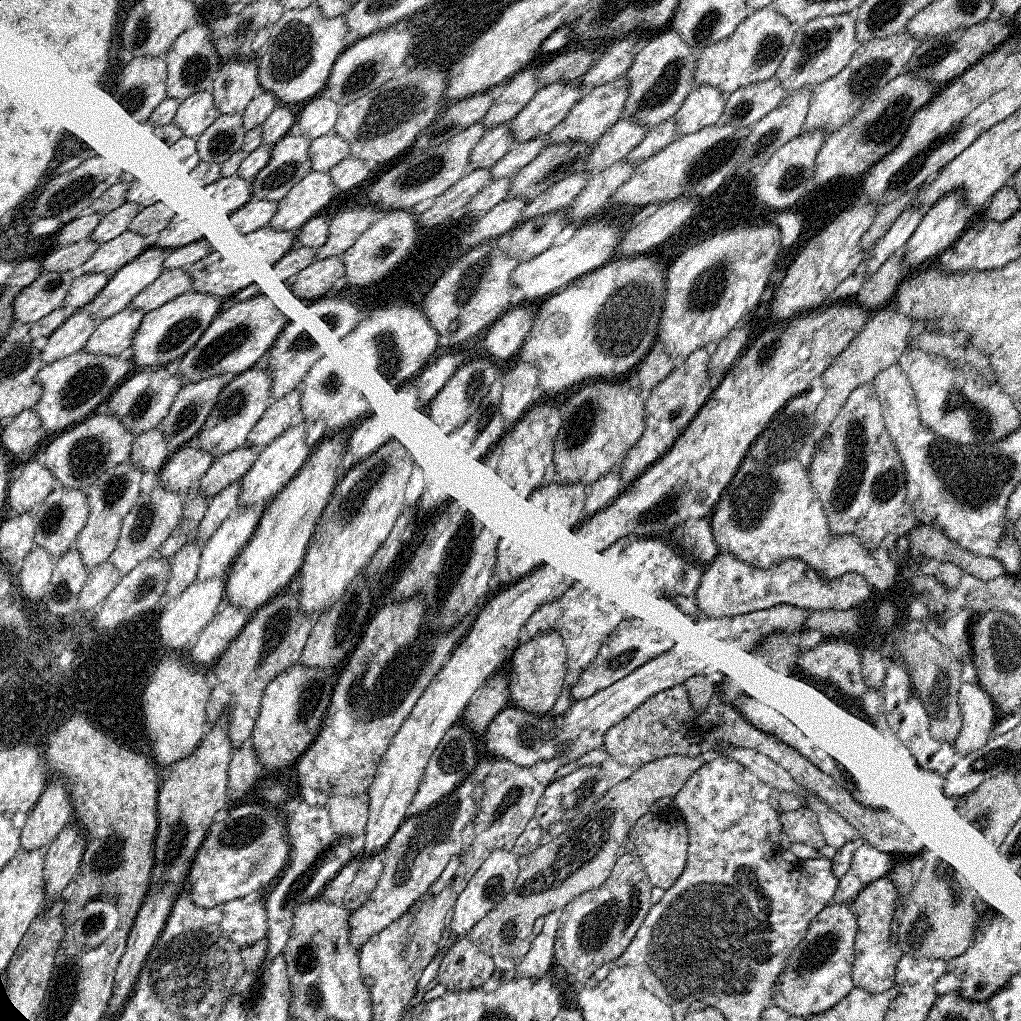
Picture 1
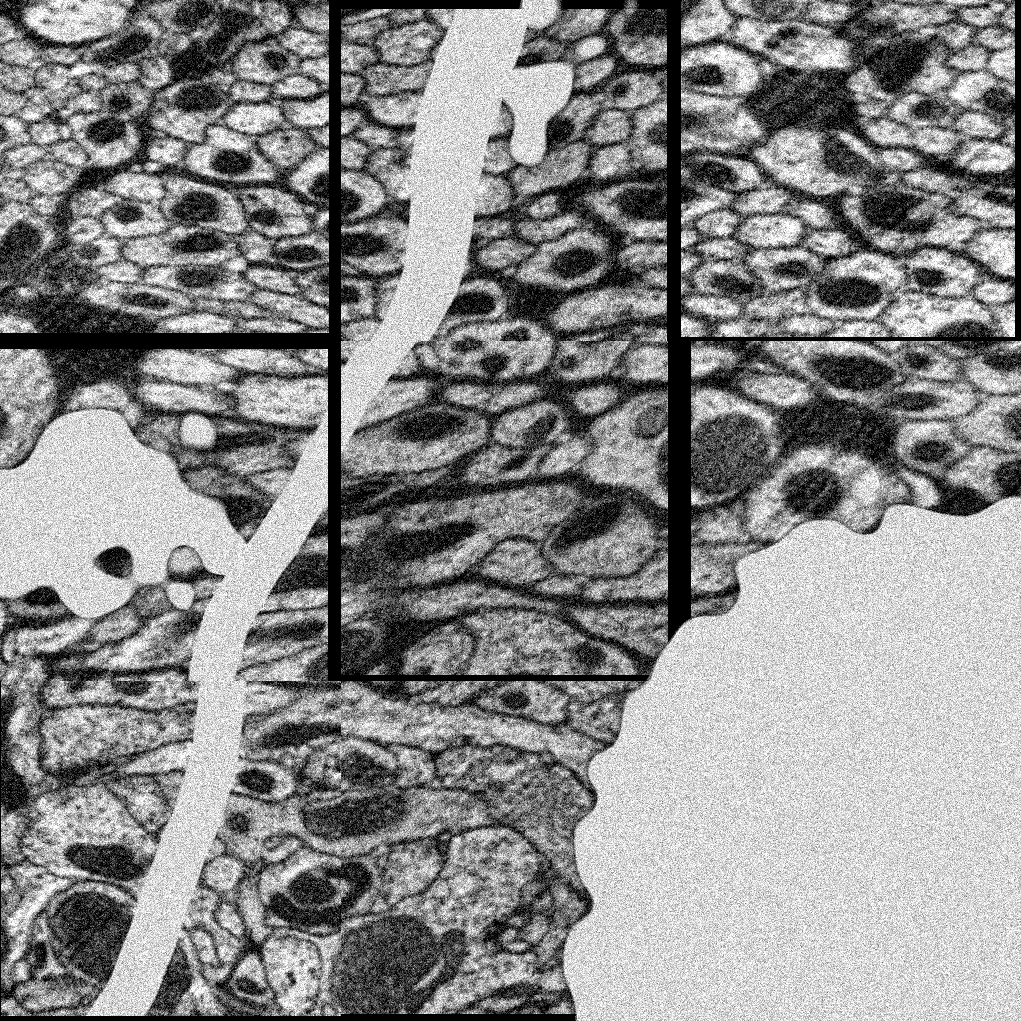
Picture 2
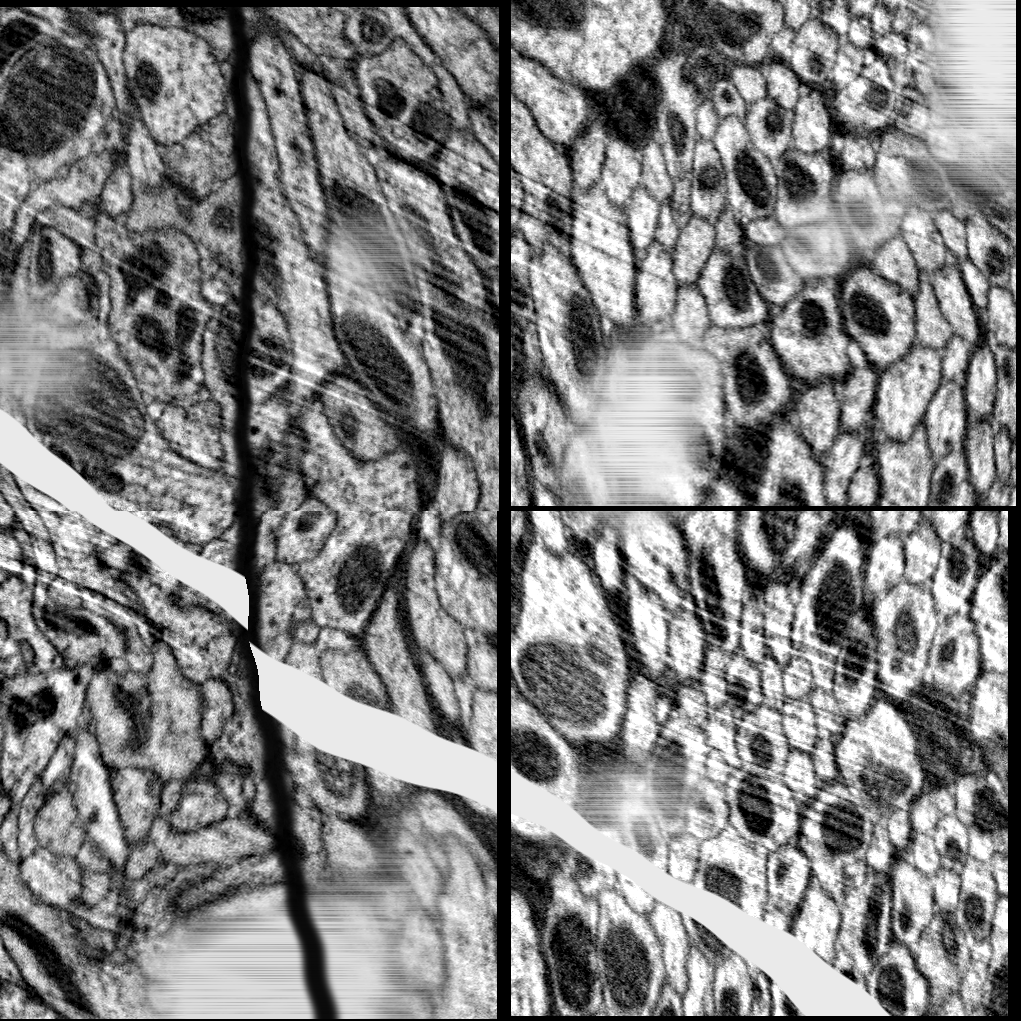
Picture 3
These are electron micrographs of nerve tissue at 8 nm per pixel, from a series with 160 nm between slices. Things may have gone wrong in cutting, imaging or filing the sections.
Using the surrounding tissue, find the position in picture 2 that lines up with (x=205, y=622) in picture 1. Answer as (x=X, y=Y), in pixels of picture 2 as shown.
(x=209, y=384)

